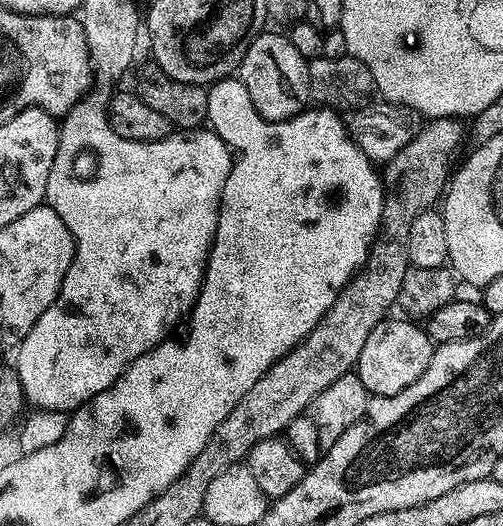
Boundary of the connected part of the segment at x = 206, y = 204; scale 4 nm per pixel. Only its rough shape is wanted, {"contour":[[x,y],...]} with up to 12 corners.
{"contour":[[91,90],[45,202],[74,260],[16,348],[72,413],[189,316],[232,151]]}

